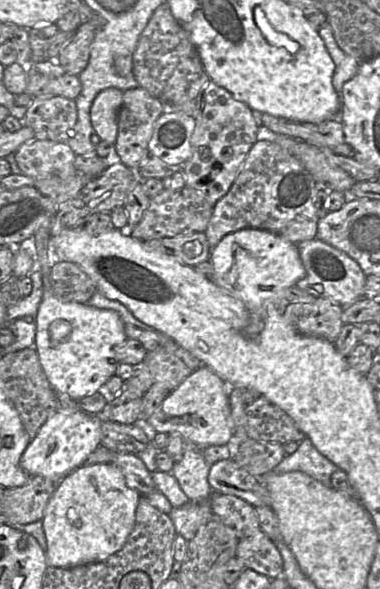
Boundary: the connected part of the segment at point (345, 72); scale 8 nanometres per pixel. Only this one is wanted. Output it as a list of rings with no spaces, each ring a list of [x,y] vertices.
[[[325,23],[318,33],[335,64],[332,85],[342,100],[343,85],[357,74],[360,62],[340,49],[330,23]]]

